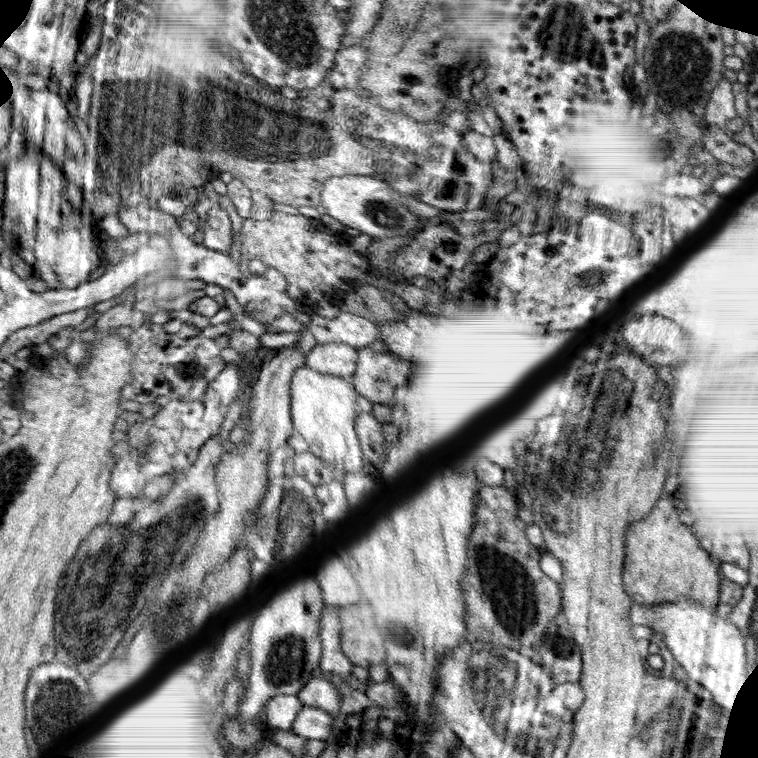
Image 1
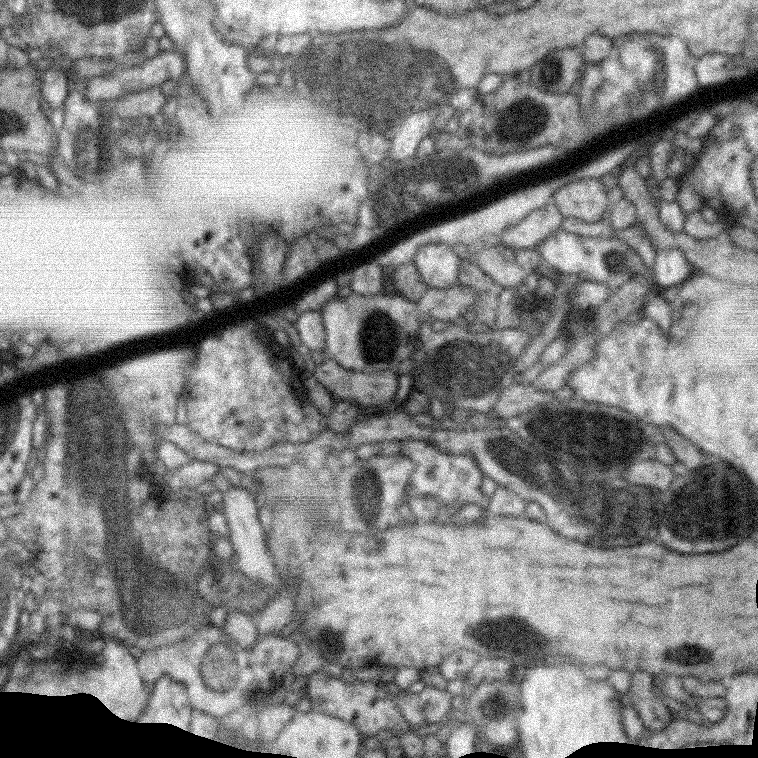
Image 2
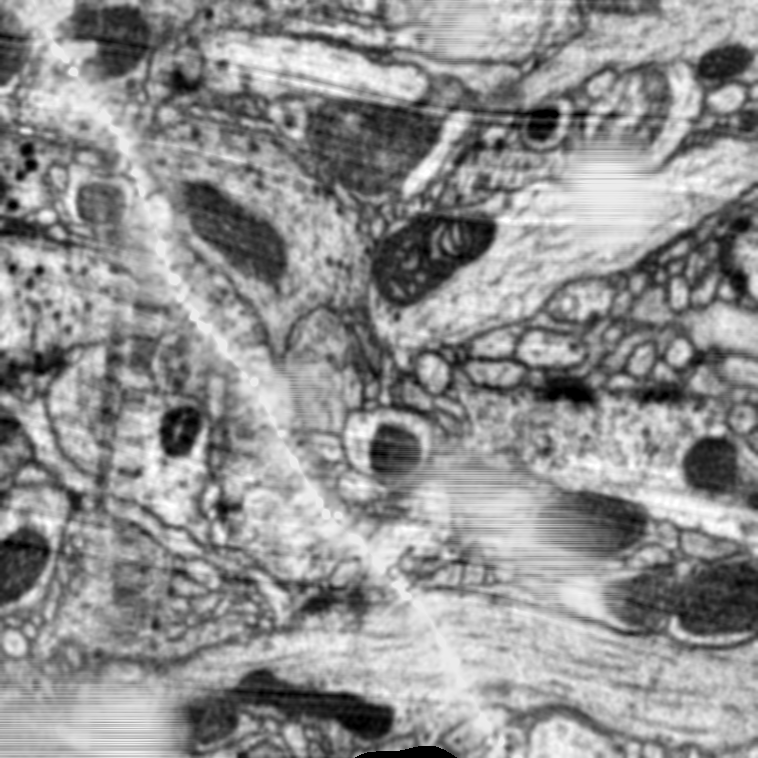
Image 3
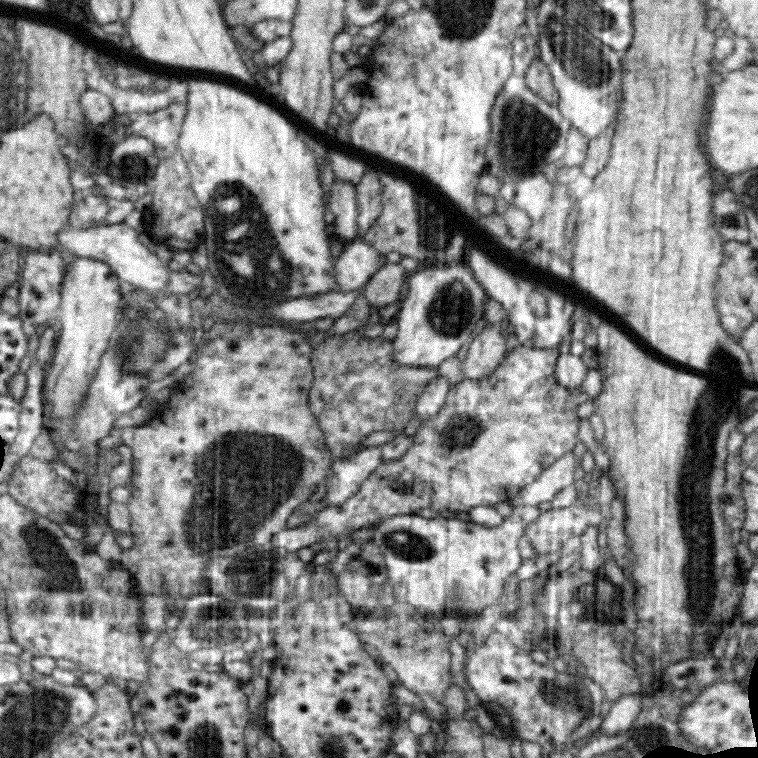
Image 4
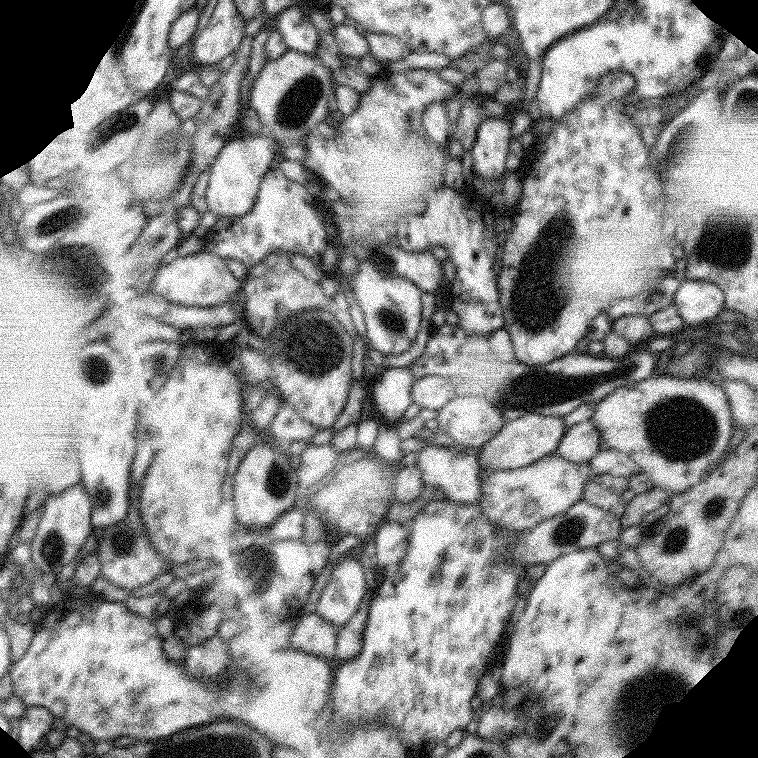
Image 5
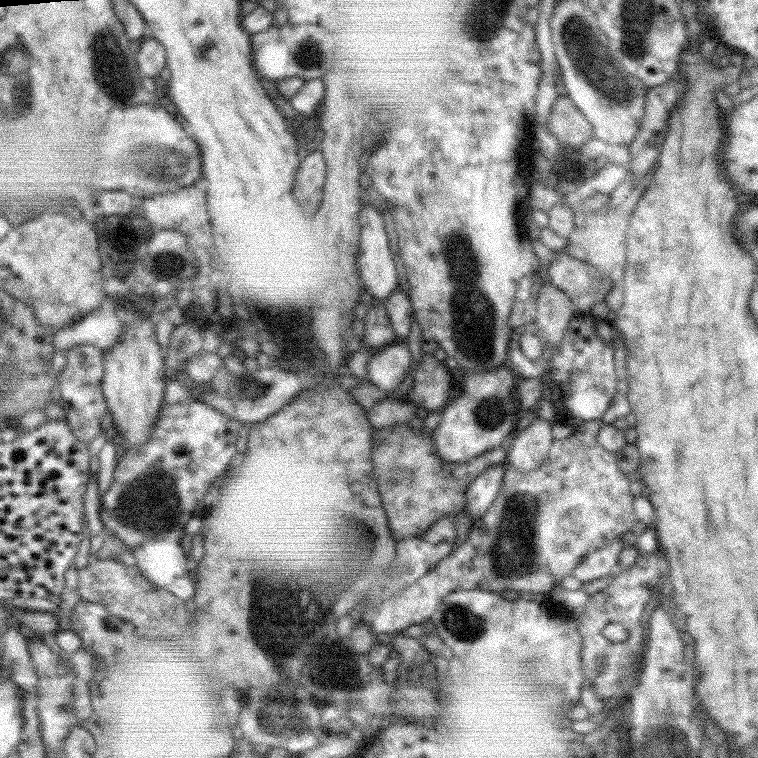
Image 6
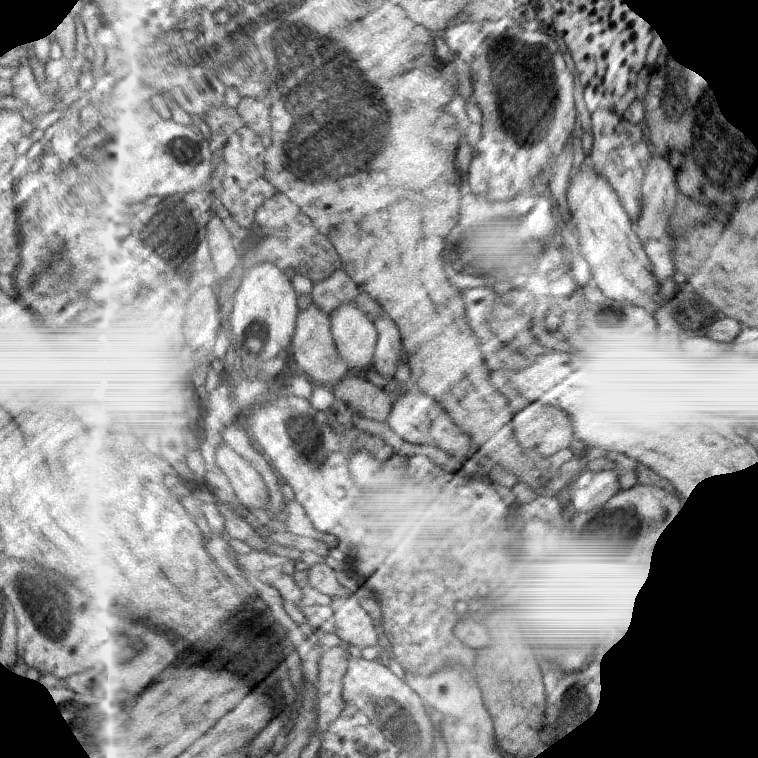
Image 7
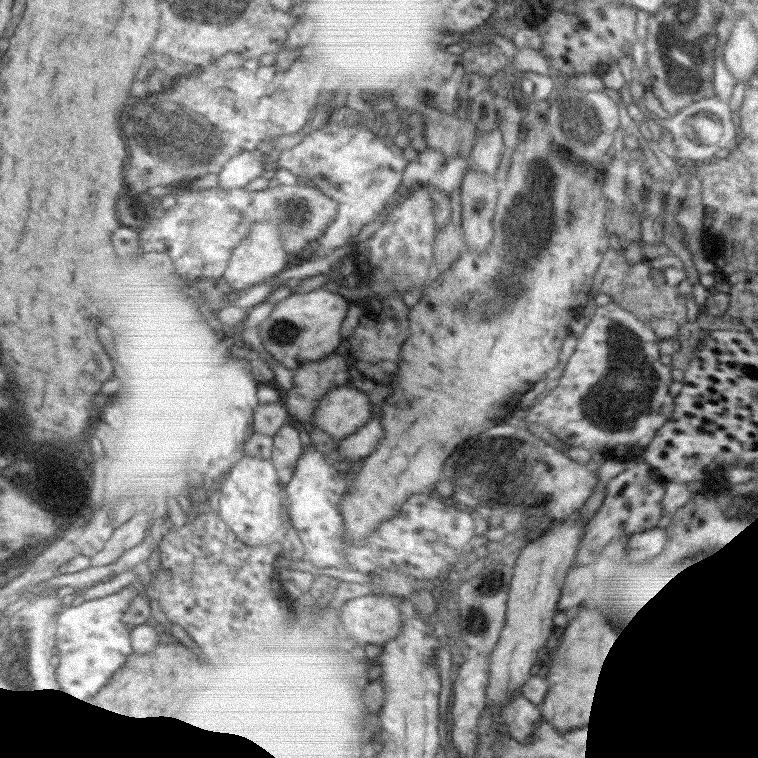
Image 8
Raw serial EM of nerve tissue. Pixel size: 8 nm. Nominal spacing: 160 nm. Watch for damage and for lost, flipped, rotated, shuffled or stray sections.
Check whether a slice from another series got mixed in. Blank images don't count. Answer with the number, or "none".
5

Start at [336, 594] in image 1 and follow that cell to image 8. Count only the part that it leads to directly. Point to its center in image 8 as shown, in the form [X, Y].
[353, 447]

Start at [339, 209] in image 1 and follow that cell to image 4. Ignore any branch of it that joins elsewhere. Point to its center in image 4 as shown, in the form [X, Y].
[439, 565]

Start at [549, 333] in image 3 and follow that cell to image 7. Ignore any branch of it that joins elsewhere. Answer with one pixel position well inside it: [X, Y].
[421, 420]

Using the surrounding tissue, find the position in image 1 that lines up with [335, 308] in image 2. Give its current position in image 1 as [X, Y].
[361, 393]

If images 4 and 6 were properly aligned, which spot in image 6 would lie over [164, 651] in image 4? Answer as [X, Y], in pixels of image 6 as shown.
[241, 736]

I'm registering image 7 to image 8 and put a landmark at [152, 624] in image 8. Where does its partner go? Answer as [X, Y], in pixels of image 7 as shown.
[444, 615]

